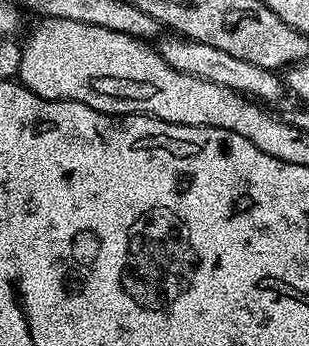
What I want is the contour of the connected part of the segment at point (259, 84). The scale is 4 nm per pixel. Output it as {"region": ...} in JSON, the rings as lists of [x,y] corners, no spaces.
{"region":[[[166,35],[162,42],[157,42],[158,54],[186,75],[196,75],[200,79],[208,79],[208,83],[220,83],[220,87],[228,87],[243,97],[275,107],[288,97],[285,80],[275,70],[268,67],[256,67],[256,63],[248,63],[244,59],[236,59],[236,55],[228,55],[228,51],[220,51],[220,47],[208,47],[208,43],[192,41],[188,37]]]}

